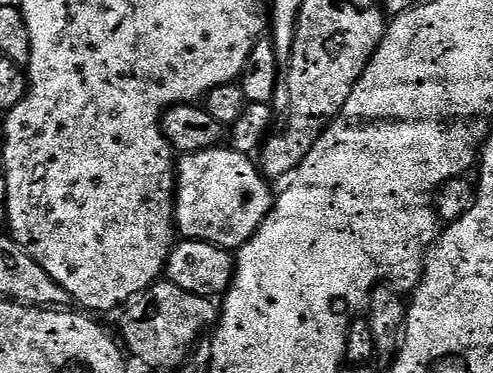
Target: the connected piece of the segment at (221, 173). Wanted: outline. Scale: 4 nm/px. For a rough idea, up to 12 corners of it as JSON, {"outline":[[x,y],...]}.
{"outline":[[231,147],[177,162],[183,240],[239,250],[274,204]]}

